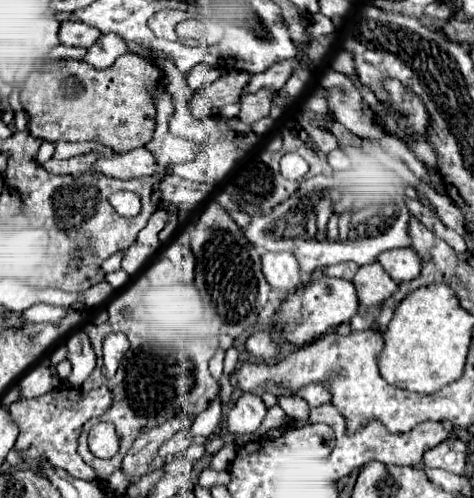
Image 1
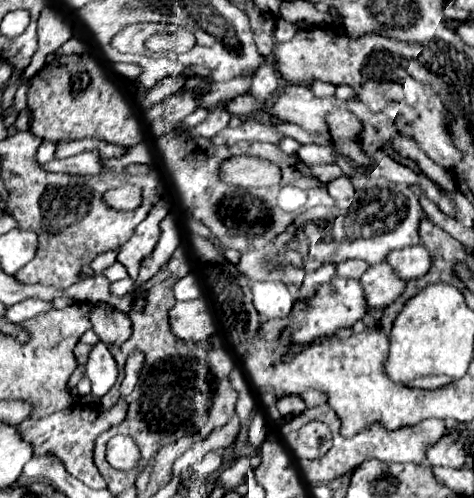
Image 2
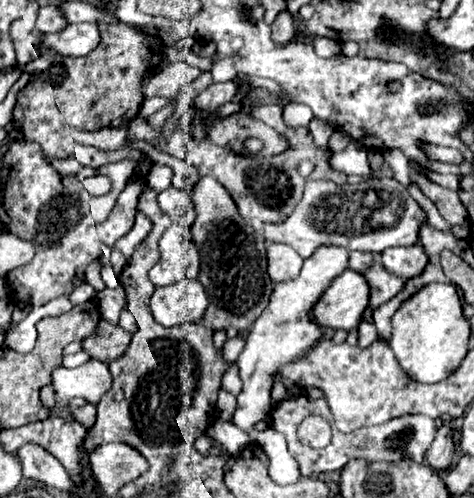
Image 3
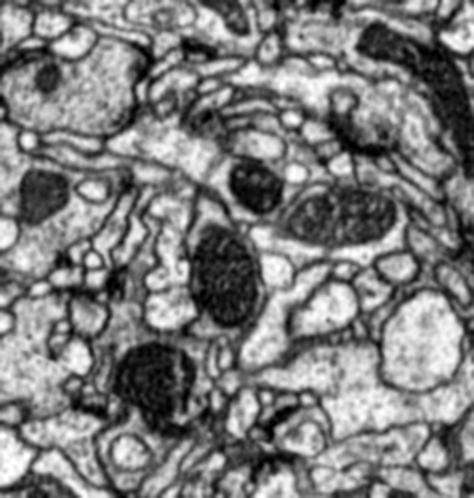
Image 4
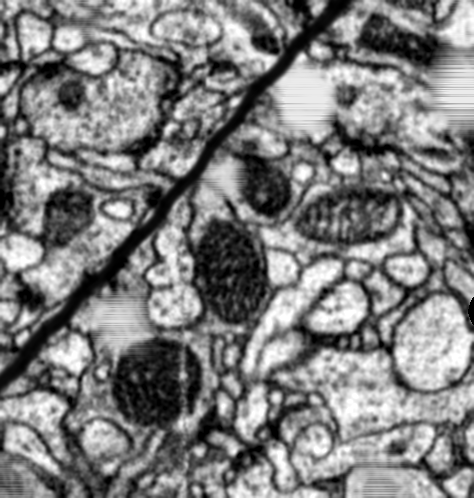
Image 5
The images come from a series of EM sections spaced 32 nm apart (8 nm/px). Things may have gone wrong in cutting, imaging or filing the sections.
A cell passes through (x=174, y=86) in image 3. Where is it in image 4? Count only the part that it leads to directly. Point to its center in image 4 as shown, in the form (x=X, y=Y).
(x=178, y=81)

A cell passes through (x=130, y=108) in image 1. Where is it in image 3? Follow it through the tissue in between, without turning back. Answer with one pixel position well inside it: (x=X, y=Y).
(x=104, y=89)

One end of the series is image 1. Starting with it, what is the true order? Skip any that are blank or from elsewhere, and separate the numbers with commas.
1, 2, 4, 5, 3

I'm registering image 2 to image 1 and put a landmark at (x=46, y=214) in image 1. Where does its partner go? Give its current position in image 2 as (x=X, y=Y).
(x=37, y=214)

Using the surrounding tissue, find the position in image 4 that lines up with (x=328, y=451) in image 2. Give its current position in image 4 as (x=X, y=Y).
(x=323, y=452)

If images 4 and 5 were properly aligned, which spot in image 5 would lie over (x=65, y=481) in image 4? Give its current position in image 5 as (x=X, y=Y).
(x=37, y=463)

